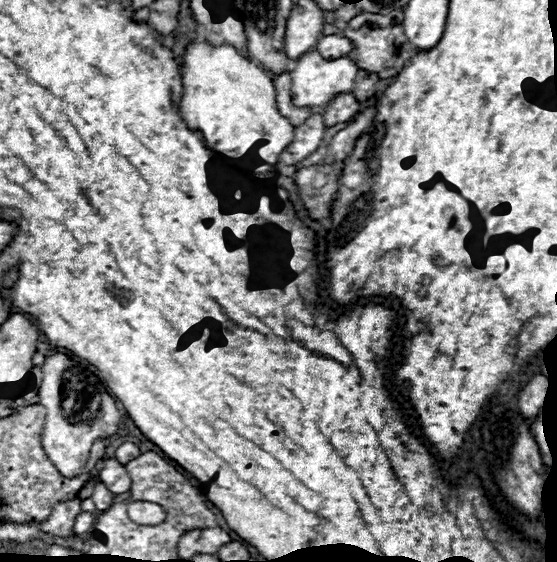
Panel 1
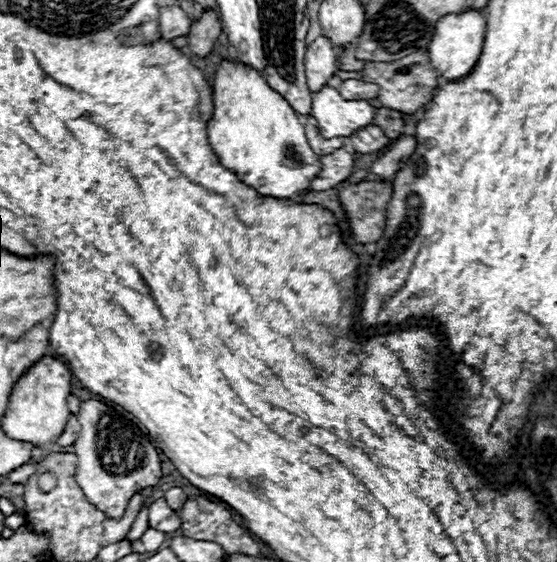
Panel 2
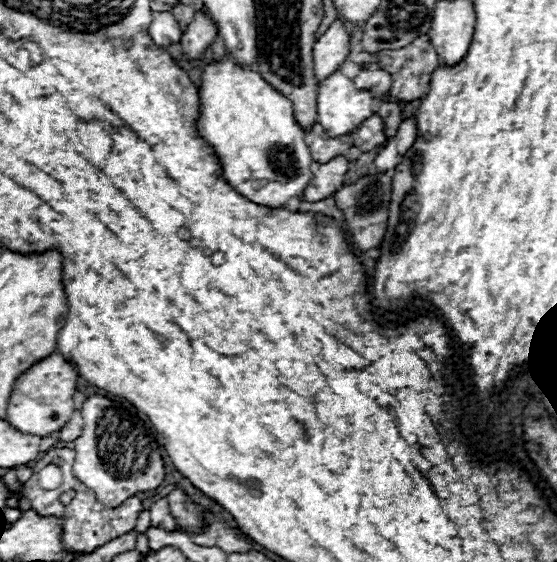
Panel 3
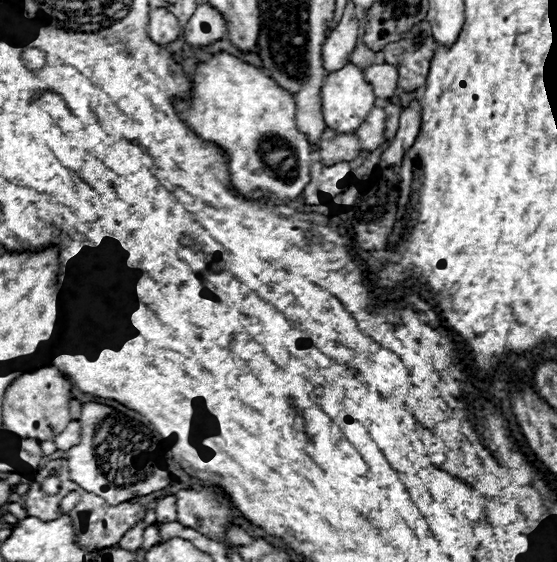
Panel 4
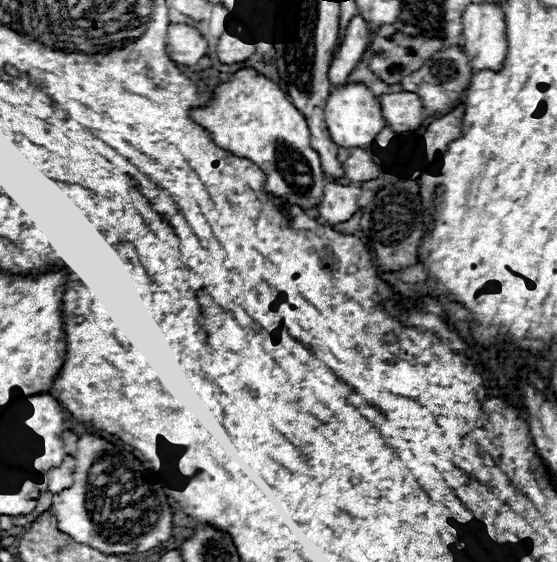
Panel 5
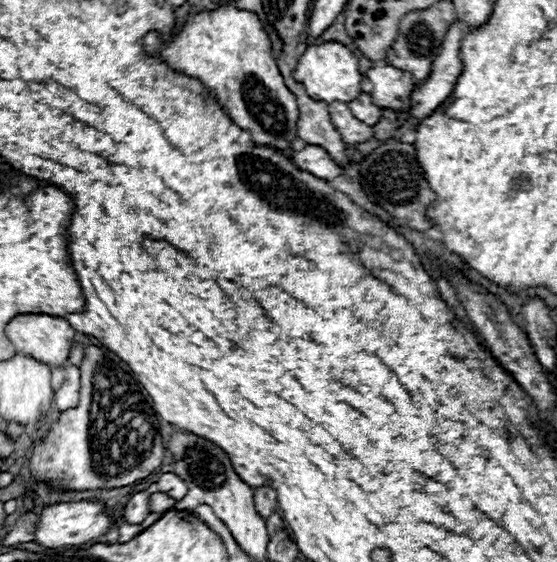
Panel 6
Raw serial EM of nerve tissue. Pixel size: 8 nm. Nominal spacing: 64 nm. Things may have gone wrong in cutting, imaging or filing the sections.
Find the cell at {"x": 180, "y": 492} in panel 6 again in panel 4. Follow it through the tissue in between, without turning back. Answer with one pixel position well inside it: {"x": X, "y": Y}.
{"x": 166, "y": 507}

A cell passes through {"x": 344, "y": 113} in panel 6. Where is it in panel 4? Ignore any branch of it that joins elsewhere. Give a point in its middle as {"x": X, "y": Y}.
{"x": 332, "y": 149}

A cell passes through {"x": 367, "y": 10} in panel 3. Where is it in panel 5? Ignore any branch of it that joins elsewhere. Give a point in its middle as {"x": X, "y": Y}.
{"x": 378, "y": 3}

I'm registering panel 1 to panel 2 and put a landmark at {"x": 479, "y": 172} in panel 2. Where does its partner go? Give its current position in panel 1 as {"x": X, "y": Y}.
{"x": 442, "y": 128}

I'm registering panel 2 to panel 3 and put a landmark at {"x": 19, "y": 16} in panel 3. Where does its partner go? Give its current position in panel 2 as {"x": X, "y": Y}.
{"x": 5, "y": 19}

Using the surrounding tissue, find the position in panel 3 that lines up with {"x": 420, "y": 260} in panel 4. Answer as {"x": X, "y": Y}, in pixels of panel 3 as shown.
{"x": 422, "y": 258}

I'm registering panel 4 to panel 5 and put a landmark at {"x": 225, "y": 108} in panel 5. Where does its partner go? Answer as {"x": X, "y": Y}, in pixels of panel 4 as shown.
{"x": 196, "y": 89}

